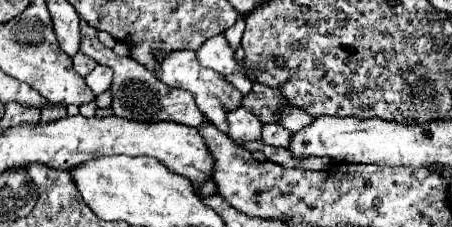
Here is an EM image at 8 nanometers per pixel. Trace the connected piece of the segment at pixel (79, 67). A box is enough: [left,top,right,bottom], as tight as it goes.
[73,52,97,78]

